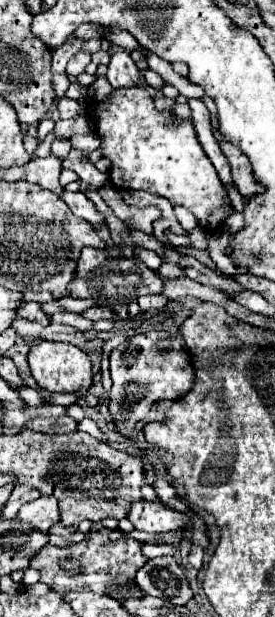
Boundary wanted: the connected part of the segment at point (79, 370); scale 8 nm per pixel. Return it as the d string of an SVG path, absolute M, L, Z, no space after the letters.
M40 341L32 345L28 351L28 365L36 383L52 393L78 393L86 391L92 385L92 363L88 353L70 343Z

